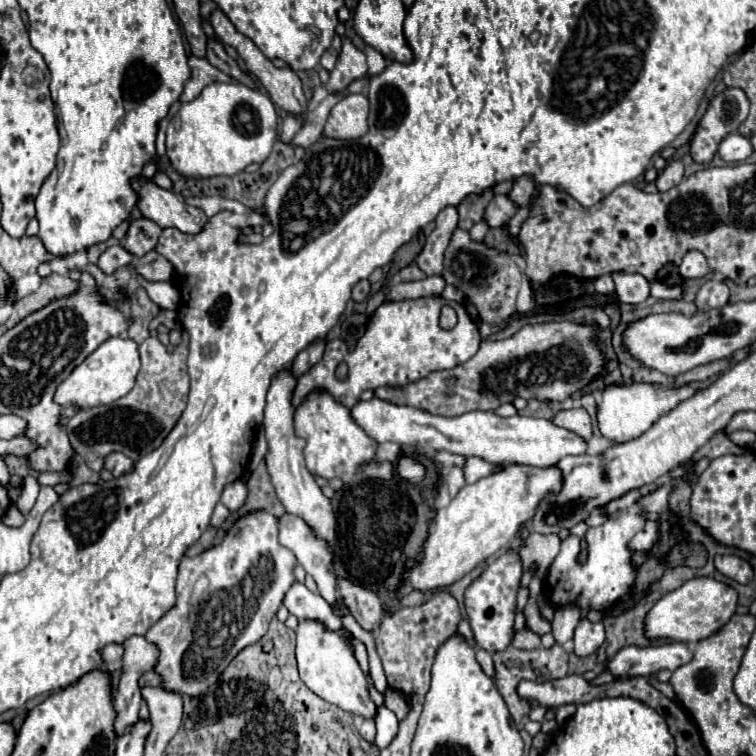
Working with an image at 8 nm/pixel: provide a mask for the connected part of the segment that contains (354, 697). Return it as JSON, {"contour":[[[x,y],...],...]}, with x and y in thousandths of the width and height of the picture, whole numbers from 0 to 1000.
{"contour":[[[398,820],[393,828],[393,881],[398,899],[427,926],[478,947],[496,947],[496,931],[488,923],[485,894],[470,873],[467,857],[454,847],[451,839],[430,831],[419,820]]]}

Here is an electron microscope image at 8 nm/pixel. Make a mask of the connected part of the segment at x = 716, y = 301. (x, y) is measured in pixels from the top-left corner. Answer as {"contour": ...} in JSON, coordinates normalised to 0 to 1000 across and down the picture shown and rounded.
{"contour":[[[935,370],[927,384],[922,386],[919,402],[922,410],[940,410],[940,407],[954,407],[964,399],[964,378],[959,376],[959,370]]]}

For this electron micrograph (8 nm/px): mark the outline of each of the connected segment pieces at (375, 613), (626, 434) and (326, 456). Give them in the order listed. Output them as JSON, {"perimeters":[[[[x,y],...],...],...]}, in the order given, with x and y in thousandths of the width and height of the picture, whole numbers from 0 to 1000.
{"perimeters":[[[[448,767],[448,786],[454,788],[459,804],[464,807],[467,817],[488,836],[499,836],[504,817],[507,817],[507,804],[504,794],[496,783],[488,783],[478,775],[464,772],[462,767]]],[[[837,505],[837,508],[808,508],[800,511],[798,516],[798,529],[790,534],[790,561],[792,571],[798,579],[803,579],[811,587],[824,587],[829,582],[845,579],[877,545],[888,545],[898,532],[909,529],[917,524],[917,513],[901,511],[877,511],[877,508],[864,508],[864,505]]],[[[414,519],[393,542],[390,542],[390,574],[403,582],[401,603],[406,622],[414,630],[425,632],[451,632],[454,638],[464,640],[467,630],[480,611],[491,611],[496,603],[499,585],[475,566],[464,550],[462,540],[443,532],[440,524],[430,519]]]]}

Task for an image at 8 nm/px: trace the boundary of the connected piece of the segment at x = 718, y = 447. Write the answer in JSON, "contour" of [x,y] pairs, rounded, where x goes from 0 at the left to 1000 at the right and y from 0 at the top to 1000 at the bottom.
{"contour":[[[948,571],[948,574],[946,574],[946,577],[927,593],[927,595],[919,598],[917,608],[919,608],[919,611],[927,608],[927,606],[946,608],[946,606],[959,603],[959,601],[980,601],[980,598],[985,598],[985,595],[978,593],[978,590],[972,590],[956,571]]]}

